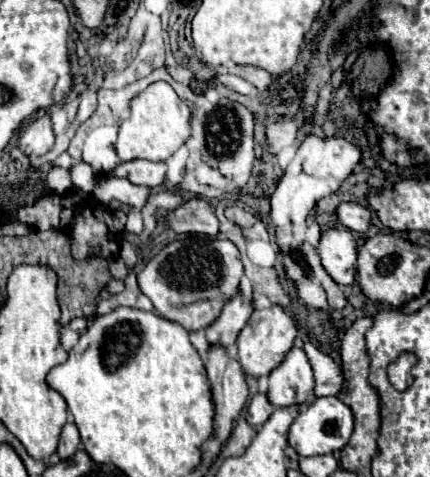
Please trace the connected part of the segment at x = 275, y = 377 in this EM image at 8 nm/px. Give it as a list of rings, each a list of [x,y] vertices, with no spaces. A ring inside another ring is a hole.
[[[293,347],[279,367],[269,373],[269,401],[275,407],[293,403],[311,403],[313,395],[313,371],[309,359],[301,347]]]

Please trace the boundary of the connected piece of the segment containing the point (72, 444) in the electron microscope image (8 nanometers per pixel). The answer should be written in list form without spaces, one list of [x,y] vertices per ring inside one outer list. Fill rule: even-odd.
[[[67,423],[61,431],[61,439],[59,439],[59,447],[57,447],[57,455],[61,459],[69,459],[73,457],[73,453],[79,449],[81,445],[81,437],[79,437],[79,429],[75,423]]]

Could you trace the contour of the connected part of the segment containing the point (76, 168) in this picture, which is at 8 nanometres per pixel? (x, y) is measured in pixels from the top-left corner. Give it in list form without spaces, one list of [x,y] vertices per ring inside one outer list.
[[[77,163],[71,167],[71,181],[85,193],[91,193],[95,187],[95,173],[87,163]]]

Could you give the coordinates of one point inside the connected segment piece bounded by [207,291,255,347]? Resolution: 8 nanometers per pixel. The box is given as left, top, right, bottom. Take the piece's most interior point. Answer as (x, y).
(224, 330)

